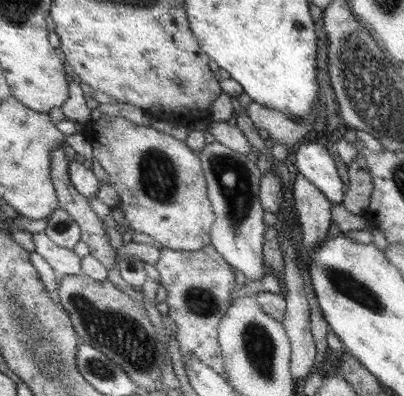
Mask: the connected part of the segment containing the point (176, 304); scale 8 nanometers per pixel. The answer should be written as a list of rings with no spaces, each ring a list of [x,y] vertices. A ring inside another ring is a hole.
[[[210,244],[197,251],[162,247],[155,267],[160,274],[159,283],[168,293],[166,302],[170,310],[167,316],[177,324],[175,337],[184,367],[189,360],[200,360],[204,366],[212,368],[228,380],[221,352],[220,325],[233,304],[231,294],[238,287],[233,266]]]

